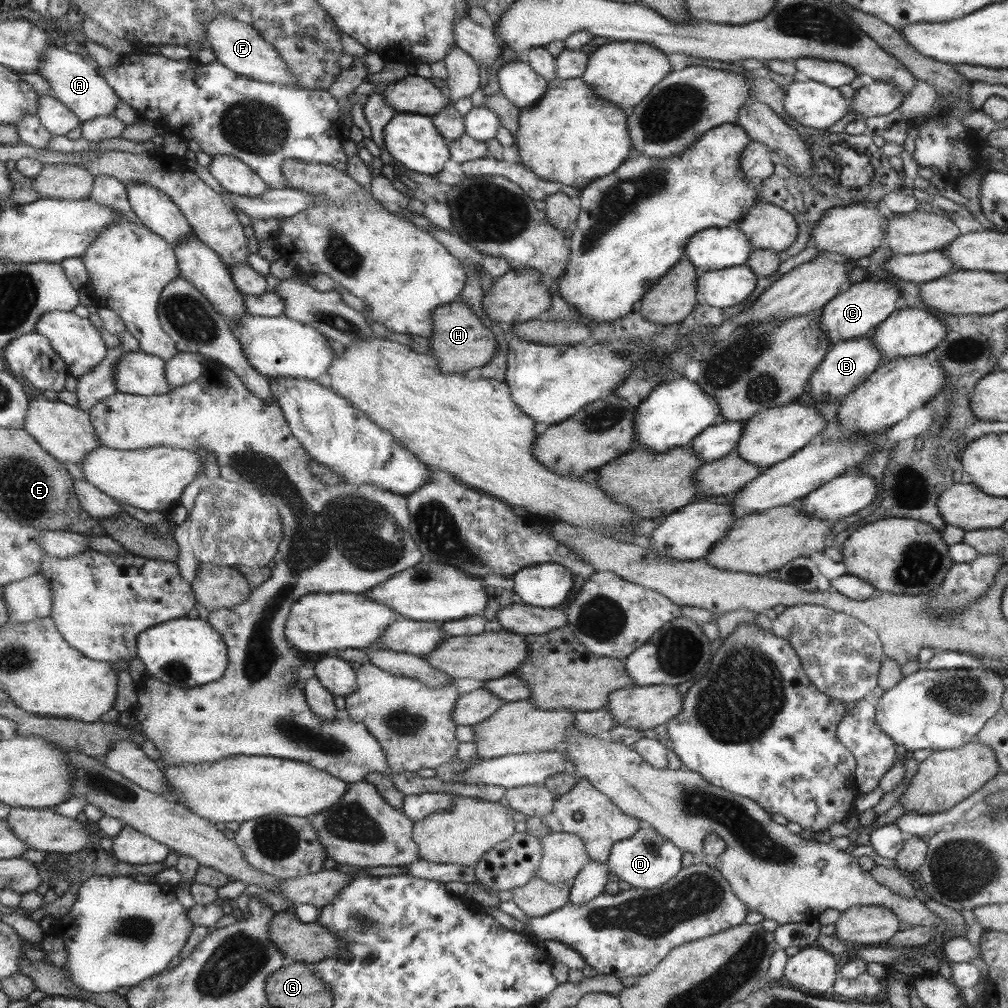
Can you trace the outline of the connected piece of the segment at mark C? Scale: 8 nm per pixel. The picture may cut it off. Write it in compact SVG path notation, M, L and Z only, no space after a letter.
M885 277L881 280L863 280L858 283L848 284L844 291L835 295L830 302L818 312L819 329L827 335L829 344L835 344L839 341L857 339L864 337L867 330L871 327L877 327L879 323L887 319L893 310L901 305L899 289L893 285L893 278Z

